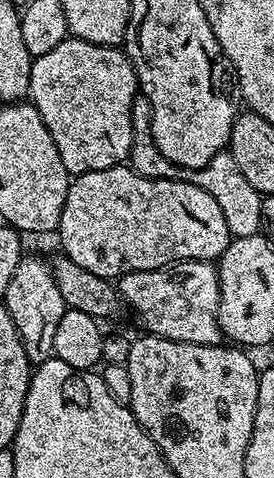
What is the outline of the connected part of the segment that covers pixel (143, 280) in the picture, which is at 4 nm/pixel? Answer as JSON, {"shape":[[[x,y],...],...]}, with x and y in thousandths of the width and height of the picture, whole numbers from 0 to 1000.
{"shape":[[[650,548],[577,565],[511,565],[434,584],[445,634],[485,646],[529,699],[573,699],[682,720],[803,724],[814,715],[792,646],[807,626],[792,556],[777,548]]]}

